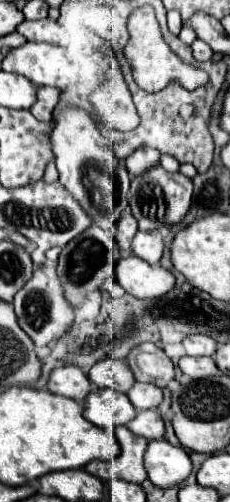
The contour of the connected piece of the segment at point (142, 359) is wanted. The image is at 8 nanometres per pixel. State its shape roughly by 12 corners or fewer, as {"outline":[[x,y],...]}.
{"outline":[[141,343],[127,363],[137,381],[165,387],[175,367],[163,349]]}

